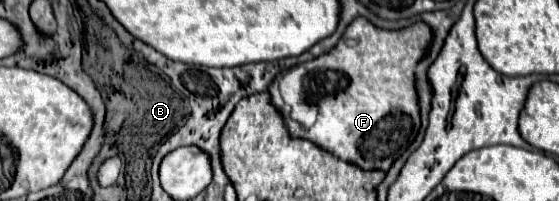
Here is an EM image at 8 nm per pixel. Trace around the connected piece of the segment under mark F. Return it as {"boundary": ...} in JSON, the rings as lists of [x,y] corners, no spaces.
{"boundary":[[[355,18],[343,32],[339,46],[307,62],[305,82],[313,86],[313,92],[317,90],[315,94],[321,100],[313,102],[317,106],[317,122],[313,124],[313,128],[311,130],[297,128],[297,136],[311,140],[319,148],[335,154],[339,160],[355,164],[363,170],[387,172],[391,168],[391,162],[395,162],[395,158],[399,158],[407,150],[407,146],[415,140],[421,126],[419,102],[415,92],[415,64],[419,62],[419,58],[423,58],[429,44],[431,44],[431,28],[425,22],[417,22],[403,30],[381,30],[375,28],[367,18]]]}

